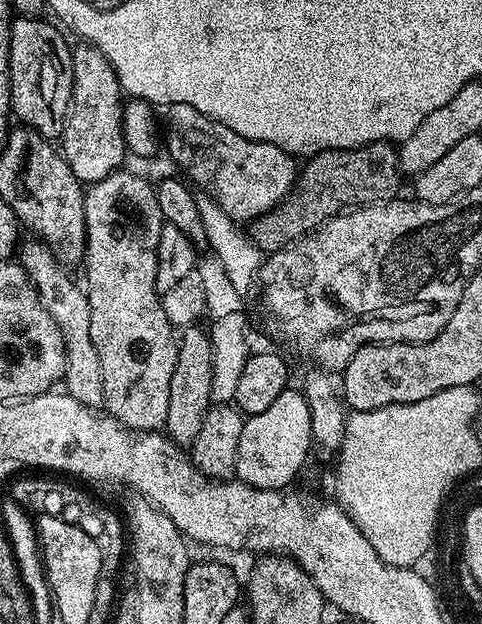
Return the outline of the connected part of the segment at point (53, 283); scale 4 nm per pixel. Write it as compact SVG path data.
M31 238L22 248L23 245L17 252L18 263L22 264L27 272L31 285L38 290L42 305L54 318L65 351L64 391L82 405L100 409L104 400L104 379L101 378L100 358L89 335L89 304L86 291L80 283L78 285L69 276L70 271L56 259L42 241Z

